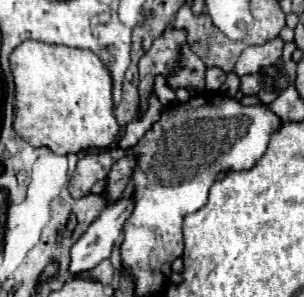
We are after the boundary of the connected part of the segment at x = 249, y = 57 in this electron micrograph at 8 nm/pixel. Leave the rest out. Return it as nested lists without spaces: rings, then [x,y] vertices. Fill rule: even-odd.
[[[276,37],[272,41],[266,41],[264,45],[252,45],[244,49],[234,67],[234,73],[242,77],[248,73],[257,73],[268,65],[276,65],[282,57],[282,47],[284,47],[284,41]]]

